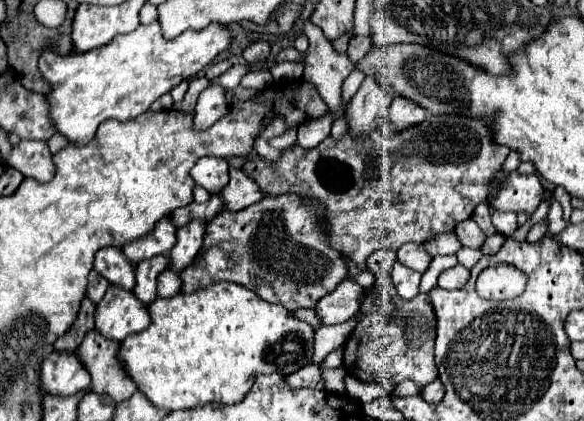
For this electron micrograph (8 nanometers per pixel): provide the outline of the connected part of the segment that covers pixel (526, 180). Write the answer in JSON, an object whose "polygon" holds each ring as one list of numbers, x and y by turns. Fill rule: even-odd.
{"polygon":[[511,173,493,201,497,211,511,211,511,213,527,213,531,215,543,199,543,185,537,175,519,175]]}

